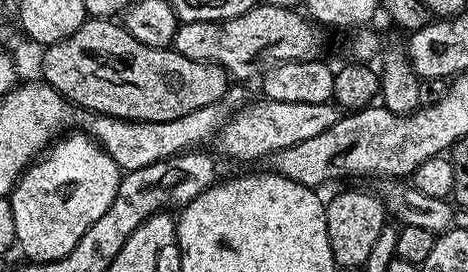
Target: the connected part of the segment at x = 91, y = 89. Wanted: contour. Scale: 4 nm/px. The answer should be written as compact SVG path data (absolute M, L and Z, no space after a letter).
M110 17L87 18L86 22L80 25L80 29L76 29L76 33L64 37L64 41L56 41L49 44L43 51L46 52L42 55L41 78L48 86L60 92L75 107L83 107L85 111L92 111L96 115L107 115L108 117L116 117L117 119L131 119L132 121L140 121L141 123L176 121L176 117L184 117L187 113L196 113L196 109L204 109L204 105L212 105L212 101L220 101L220 97L224 97L224 93L230 90L232 86L230 76L227 75L226 71L220 65L205 63L204 61L192 61L188 57L176 53L173 49L140 45L140 41L136 41L136 37L132 37L132 33L128 33L121 22L115 21Z

